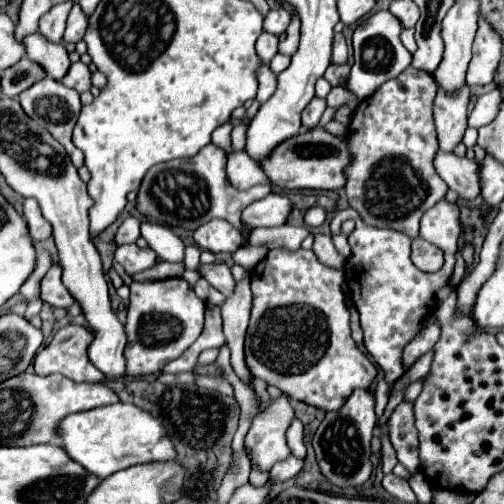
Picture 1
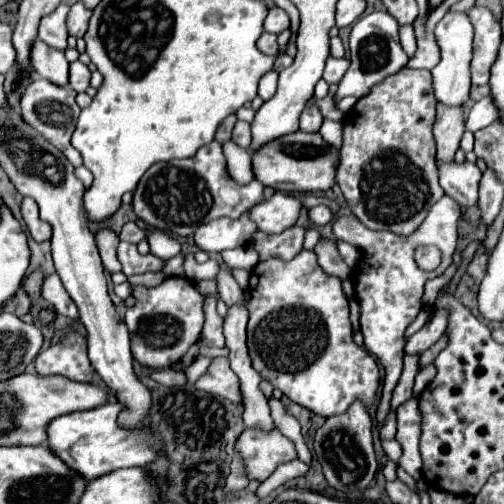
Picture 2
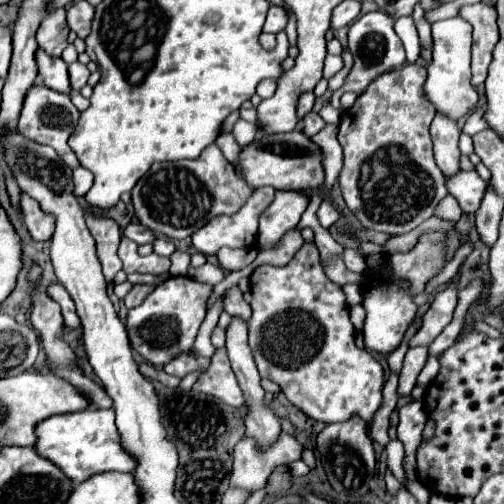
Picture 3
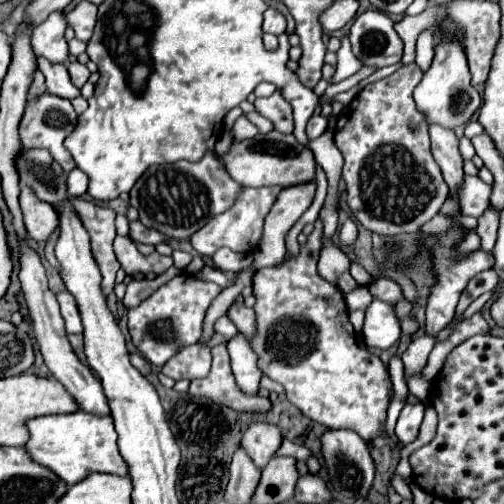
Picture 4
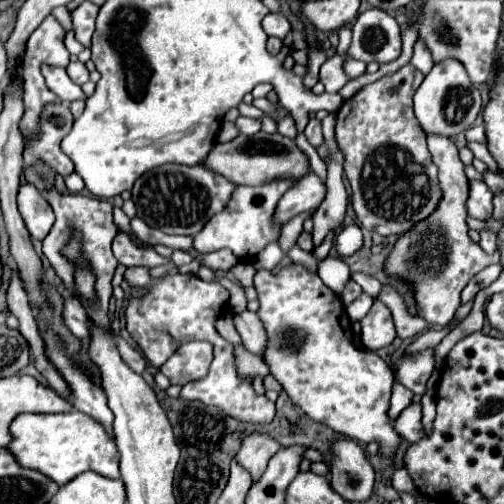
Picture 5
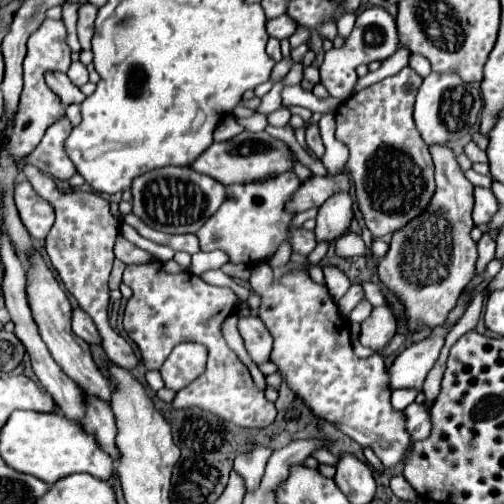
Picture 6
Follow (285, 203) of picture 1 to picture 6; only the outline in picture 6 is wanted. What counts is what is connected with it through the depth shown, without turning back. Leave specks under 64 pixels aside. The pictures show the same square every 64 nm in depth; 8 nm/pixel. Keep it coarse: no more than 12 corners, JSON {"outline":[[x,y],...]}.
{"outline":[[314,174],[286,202],[286,212],[318,208],[336,190],[348,192],[346,174]]}

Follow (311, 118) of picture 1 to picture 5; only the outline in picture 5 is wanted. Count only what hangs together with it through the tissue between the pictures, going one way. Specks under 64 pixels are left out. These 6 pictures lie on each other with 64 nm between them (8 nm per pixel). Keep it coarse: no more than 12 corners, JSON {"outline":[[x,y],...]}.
{"outline":[[312,118],[306,126],[308,142],[314,148],[320,146],[322,124],[320,120]]}

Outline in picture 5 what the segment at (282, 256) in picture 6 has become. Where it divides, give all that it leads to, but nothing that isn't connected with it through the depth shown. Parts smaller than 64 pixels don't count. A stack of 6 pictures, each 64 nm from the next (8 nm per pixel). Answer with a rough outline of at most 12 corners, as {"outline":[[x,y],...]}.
{"outline":[[313,212],[292,218],[282,227],[279,244],[287,255]]}

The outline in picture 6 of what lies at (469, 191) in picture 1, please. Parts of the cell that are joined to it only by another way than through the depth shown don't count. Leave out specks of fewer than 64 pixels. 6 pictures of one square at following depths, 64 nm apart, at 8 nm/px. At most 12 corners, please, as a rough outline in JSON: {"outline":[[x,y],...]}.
{"outline":[[474,188],[474,224],[490,222],[498,200],[488,188]]}

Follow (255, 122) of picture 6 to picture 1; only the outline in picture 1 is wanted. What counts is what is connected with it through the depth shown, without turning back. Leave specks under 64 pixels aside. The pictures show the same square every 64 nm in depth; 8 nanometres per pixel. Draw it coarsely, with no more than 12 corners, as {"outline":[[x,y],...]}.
{"outline":[[246,126],[232,128],[232,148],[244,150]]}

